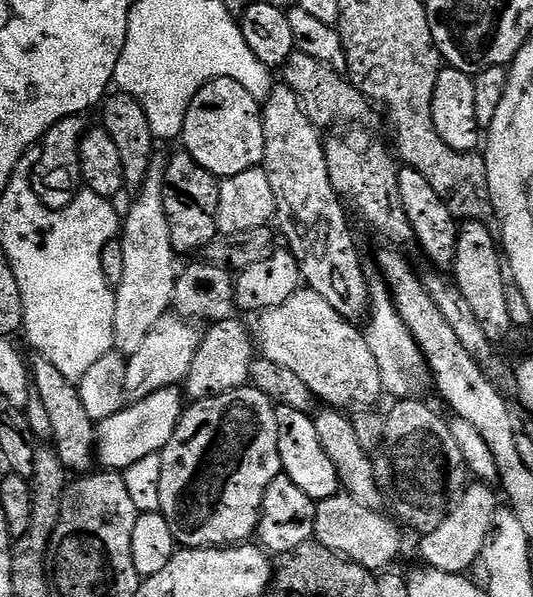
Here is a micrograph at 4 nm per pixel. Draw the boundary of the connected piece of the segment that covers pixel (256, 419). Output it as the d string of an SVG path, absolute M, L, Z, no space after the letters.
M254 385L192 402L161 453L159 511L180 548L243 545L259 529L265 493L283 469L276 404Z

